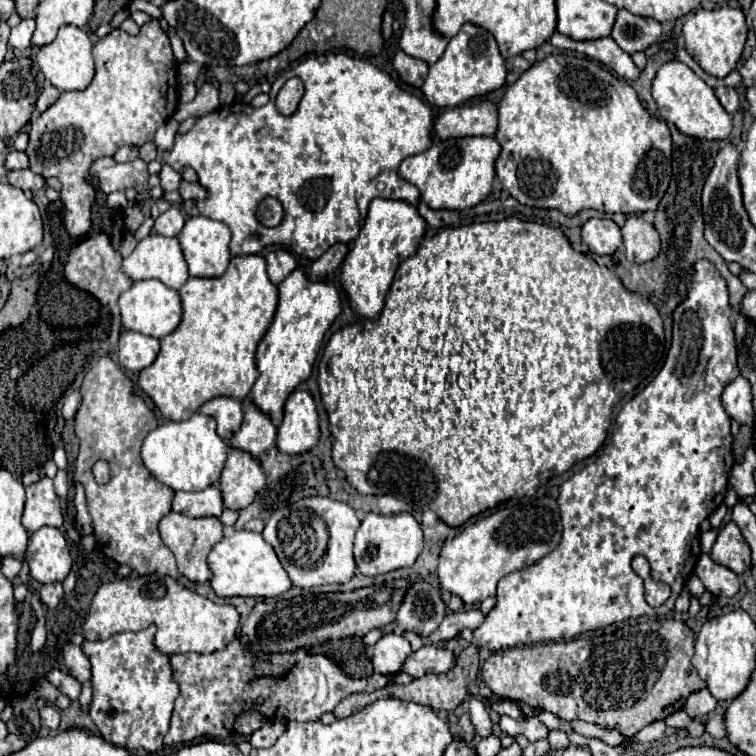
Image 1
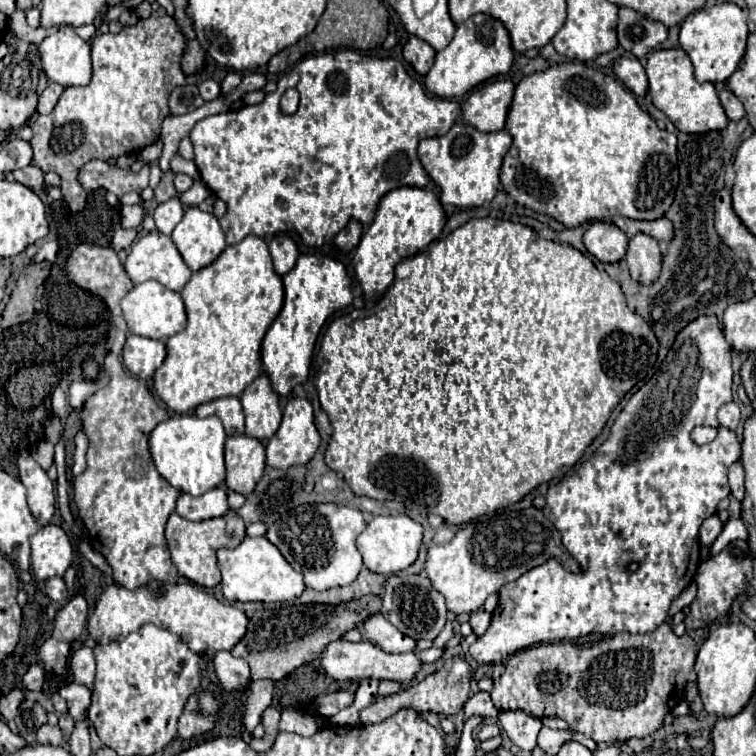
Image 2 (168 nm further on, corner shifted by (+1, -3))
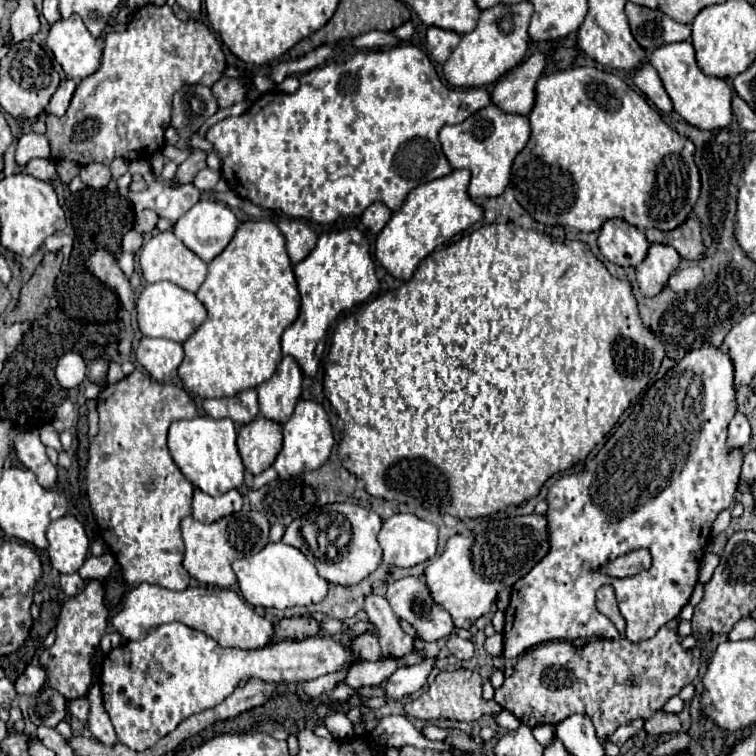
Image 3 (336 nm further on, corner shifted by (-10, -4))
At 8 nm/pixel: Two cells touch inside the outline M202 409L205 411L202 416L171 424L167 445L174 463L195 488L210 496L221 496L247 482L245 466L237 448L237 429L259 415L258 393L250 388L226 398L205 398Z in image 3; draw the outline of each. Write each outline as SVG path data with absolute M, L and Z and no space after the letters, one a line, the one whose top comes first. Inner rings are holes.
M250 388L226 398L205 398L202 409L204 414L211 418L230 418L235 425L241 427L259 415L258 393L254 388Z
M205 414L177 420L170 426L167 445L174 463L187 480L205 494L221 496L247 482L245 466L237 448L237 429L230 418L215 419Z

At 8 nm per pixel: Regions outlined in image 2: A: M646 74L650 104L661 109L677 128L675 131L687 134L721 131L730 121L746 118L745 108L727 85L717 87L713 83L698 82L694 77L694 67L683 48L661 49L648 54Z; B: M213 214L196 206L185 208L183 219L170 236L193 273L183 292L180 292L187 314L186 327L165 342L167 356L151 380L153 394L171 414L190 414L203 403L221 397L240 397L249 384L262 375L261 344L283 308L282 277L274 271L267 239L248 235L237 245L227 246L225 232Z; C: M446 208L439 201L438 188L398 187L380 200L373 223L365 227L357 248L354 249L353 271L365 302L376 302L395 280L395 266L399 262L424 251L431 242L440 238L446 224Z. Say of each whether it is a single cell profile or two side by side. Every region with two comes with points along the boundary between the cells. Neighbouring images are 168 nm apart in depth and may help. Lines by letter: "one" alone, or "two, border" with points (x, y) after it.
A: two, border (719, 89), (717, 92), (719, 102), (730, 120)
B: two, border (227, 246), (215, 260), (193, 273)
C: one

